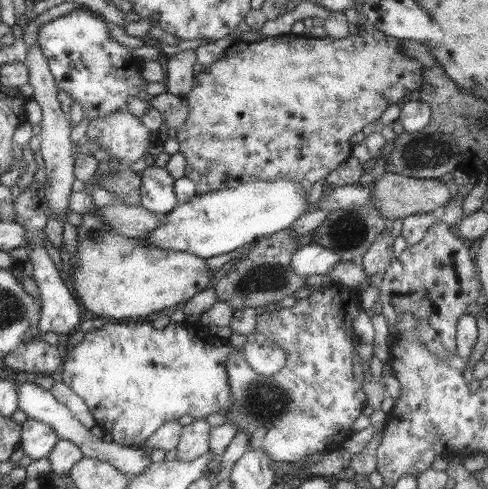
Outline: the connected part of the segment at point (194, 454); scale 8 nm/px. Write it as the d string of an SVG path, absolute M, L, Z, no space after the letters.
M193 419L183 425L176 447L176 458L179 460L193 460L208 452L208 436L211 427L205 419Z

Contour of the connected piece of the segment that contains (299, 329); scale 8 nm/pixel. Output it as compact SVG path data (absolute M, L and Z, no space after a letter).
M333 283L315 288L315 292L303 300L296 300L291 308L281 307L277 311L259 314L254 331L277 345L285 355L285 366L271 376L255 374L237 349L229 354L225 362L229 404L221 414L225 415L227 424L237 427L237 433L247 435L249 449L262 450L272 462L297 462L316 452L339 448L353 434L353 421L366 405L365 393L353 372L353 342L357 337L352 323L361 311L358 294L358 290Z

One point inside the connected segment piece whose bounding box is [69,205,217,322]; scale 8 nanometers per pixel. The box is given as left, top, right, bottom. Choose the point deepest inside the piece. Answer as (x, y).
(118, 277)

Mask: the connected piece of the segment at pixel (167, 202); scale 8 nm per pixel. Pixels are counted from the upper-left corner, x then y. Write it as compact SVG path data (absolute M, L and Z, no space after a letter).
M150 163L139 175L139 205L145 210L162 216L178 204L173 190L174 178L169 176L166 167L151 167Z

